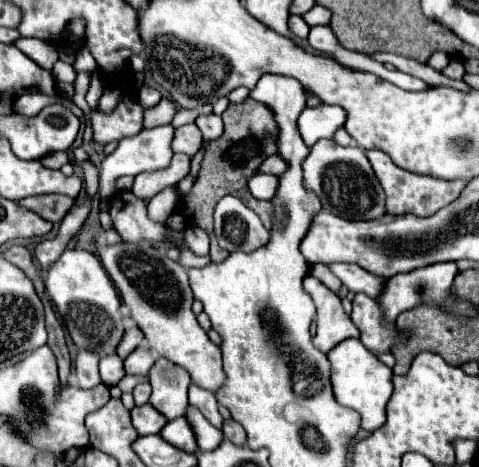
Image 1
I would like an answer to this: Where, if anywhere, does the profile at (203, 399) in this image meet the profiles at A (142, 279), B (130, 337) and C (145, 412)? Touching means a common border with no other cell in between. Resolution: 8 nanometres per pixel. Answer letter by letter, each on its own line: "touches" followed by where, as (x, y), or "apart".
A: touches (204, 387)
B: apart
C: apart

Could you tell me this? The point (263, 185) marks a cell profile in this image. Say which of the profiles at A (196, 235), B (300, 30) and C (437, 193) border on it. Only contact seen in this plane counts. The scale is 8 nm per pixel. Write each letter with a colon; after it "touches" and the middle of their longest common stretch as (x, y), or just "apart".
A: apart
B: apart
C: apart

